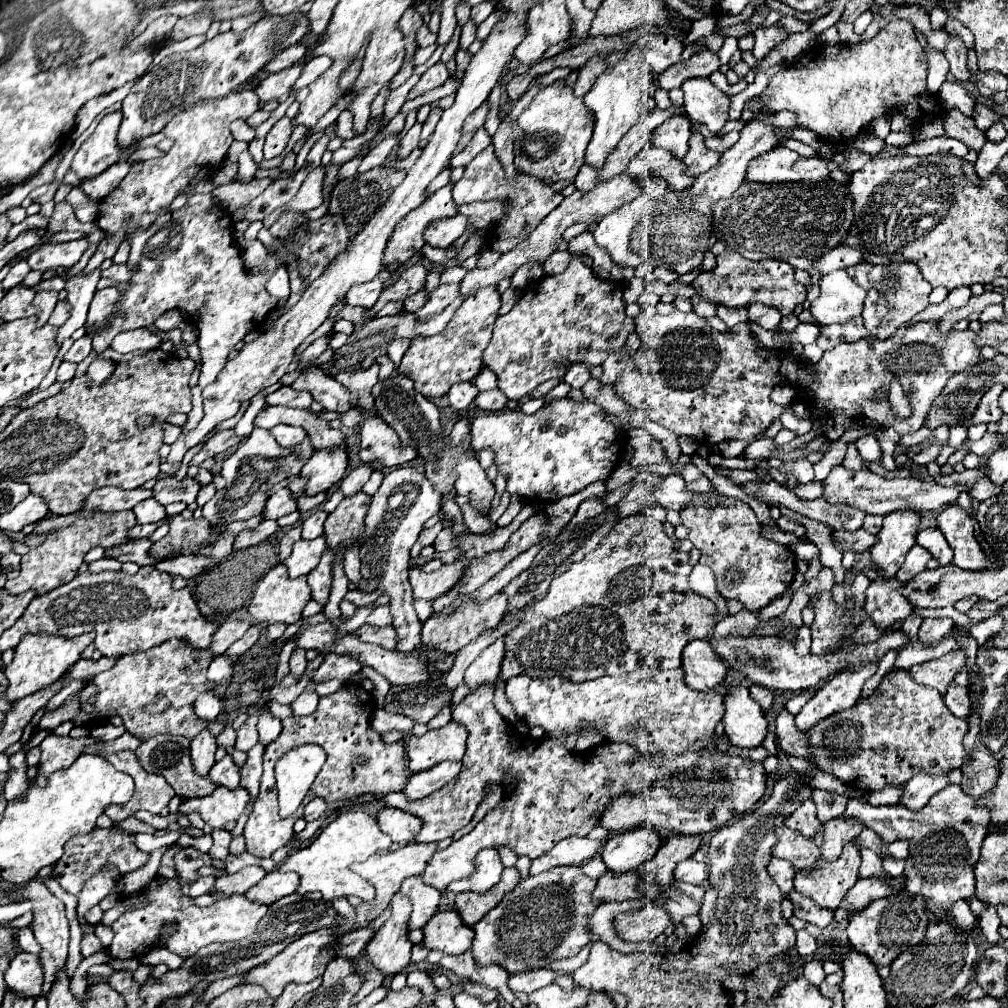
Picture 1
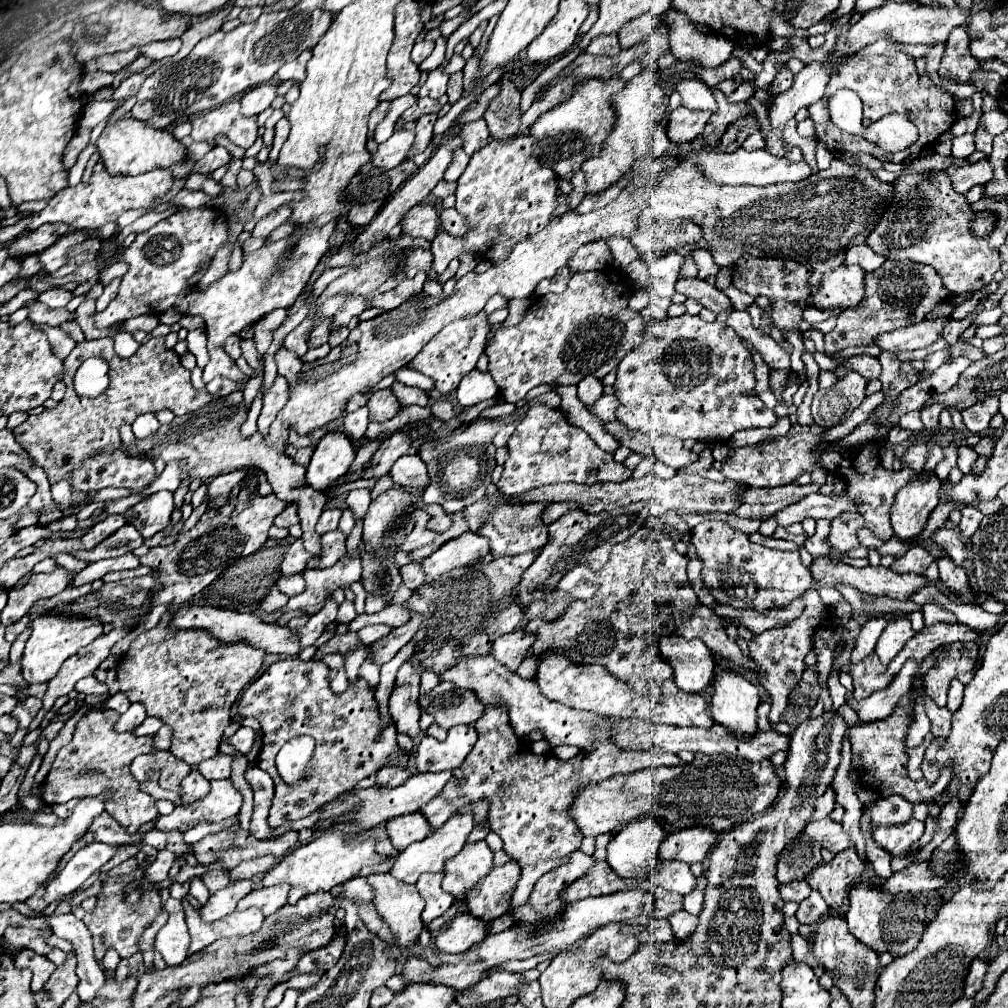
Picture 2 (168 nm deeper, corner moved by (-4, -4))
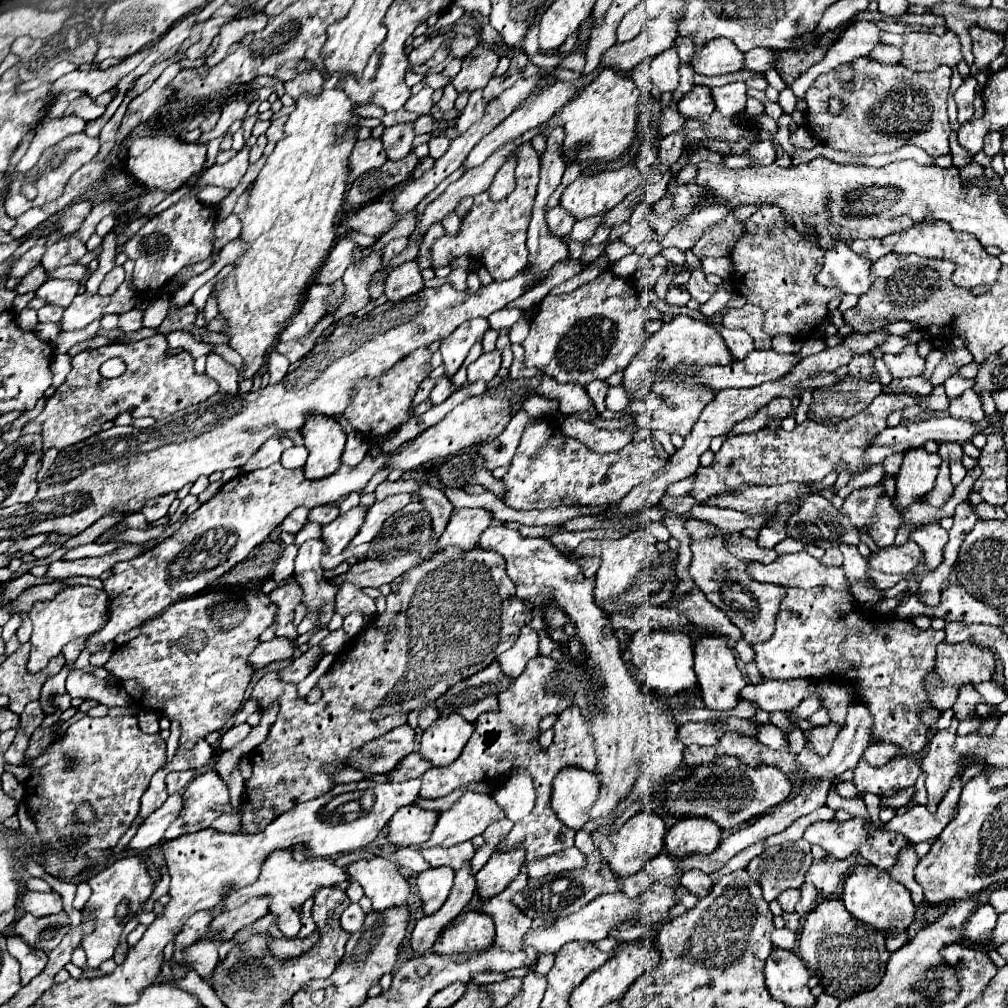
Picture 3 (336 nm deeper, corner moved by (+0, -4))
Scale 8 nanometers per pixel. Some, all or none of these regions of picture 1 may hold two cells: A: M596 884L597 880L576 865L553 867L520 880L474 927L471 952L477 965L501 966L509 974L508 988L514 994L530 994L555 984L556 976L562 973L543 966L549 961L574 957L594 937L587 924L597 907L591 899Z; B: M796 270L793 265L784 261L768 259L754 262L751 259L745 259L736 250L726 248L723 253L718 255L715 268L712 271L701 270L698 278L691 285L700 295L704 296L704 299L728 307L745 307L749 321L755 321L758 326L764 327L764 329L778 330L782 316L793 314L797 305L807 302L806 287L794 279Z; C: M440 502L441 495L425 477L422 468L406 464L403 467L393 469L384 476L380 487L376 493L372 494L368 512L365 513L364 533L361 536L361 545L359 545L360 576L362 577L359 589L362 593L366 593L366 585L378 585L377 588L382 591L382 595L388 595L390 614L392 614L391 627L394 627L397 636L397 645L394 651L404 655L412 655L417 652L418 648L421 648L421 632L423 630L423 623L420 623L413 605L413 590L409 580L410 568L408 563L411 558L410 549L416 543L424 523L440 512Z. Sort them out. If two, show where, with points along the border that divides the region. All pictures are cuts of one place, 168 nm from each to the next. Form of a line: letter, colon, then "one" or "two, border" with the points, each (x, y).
A: two, border (542, 968), (540, 967), (535, 970), (527, 969), (509, 974)
B: two, border (744, 306), (748, 303), (760, 302), (773, 307), (781, 316)
C: one

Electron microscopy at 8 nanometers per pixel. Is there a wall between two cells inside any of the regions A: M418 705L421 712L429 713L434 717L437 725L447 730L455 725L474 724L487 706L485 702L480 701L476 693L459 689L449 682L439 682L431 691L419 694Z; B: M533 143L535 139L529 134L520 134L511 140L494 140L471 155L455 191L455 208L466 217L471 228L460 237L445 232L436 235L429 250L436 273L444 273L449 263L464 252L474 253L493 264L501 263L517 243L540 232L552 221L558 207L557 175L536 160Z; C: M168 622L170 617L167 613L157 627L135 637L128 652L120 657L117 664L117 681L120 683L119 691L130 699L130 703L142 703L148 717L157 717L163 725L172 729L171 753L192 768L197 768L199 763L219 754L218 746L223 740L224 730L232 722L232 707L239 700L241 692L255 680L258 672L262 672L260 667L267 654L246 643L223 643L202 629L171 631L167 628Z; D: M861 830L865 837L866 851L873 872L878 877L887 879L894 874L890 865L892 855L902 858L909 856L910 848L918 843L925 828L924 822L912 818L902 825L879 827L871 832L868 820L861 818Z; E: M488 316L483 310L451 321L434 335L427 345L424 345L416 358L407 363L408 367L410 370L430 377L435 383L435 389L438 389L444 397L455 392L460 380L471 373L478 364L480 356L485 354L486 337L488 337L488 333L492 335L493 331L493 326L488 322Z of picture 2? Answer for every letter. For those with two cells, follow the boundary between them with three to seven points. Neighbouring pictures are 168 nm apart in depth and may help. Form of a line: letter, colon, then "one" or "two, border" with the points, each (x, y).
A: one
B: one
C: one
D: two, border (871, 832), (872, 839), (892, 854)
E: one

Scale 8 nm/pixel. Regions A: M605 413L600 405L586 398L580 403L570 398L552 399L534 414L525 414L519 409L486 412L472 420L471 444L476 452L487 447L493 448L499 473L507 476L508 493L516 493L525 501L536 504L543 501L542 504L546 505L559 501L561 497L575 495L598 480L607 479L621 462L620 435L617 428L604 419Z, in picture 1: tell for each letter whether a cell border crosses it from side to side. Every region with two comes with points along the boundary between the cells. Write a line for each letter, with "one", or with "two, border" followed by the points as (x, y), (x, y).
A: one

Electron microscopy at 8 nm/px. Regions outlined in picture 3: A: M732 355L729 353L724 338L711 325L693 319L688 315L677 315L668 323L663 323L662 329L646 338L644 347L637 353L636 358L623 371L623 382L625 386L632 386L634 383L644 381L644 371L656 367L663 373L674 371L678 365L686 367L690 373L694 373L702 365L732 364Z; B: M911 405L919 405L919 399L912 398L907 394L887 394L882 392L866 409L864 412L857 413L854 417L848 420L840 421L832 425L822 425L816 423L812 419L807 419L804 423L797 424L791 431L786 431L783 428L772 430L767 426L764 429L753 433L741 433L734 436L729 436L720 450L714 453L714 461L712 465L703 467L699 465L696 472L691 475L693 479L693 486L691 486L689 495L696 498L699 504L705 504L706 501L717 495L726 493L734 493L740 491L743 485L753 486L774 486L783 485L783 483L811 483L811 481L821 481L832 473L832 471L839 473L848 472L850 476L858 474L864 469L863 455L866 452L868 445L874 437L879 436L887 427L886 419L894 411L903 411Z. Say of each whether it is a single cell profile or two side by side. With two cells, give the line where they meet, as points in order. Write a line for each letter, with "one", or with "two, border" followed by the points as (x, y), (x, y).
A: one
B: one

